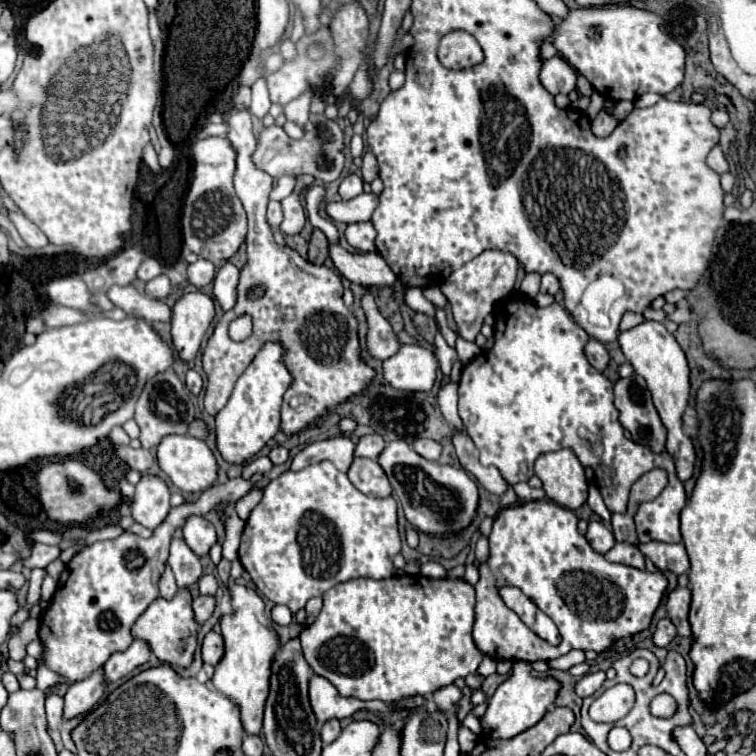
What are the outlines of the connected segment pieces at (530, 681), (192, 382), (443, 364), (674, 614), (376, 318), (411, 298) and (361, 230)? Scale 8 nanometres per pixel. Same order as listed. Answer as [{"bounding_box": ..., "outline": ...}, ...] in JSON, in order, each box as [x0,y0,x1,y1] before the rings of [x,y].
[{"bounding_box":[483,663,561,739],"outline":[[[515,663],[511,677],[501,683],[495,695],[489,699],[487,713],[483,715],[483,733],[489,733],[495,739],[507,739],[523,733],[525,729],[533,727],[545,713],[551,703],[555,703],[559,695],[561,683],[553,677],[533,677],[529,663]]]},{"bounding_box":[185,369,203,395],"outline":[[[189,369],[189,371],[187,371],[185,385],[187,385],[187,389],[189,389],[193,395],[199,395],[199,391],[201,391],[201,387],[203,387],[203,379],[201,379],[201,375],[199,375],[197,371]]]},{"bounding_box":[435,331,457,375],"outline":[[[439,331],[435,335],[435,357],[439,361],[439,367],[441,367],[443,375],[449,375],[451,373],[451,365],[457,359],[457,351],[447,345],[447,341],[443,339],[443,335]]]},{"bounding_box":[667,587,691,637],"outline":[[[677,587],[675,591],[671,591],[669,599],[667,599],[667,611],[669,611],[669,619],[675,623],[677,633],[681,637],[691,637],[691,625],[689,625],[689,605],[691,605],[691,591],[685,587]]]},{"bounding_box":[361,289,399,359],"outline":[[[365,289],[363,297],[361,297],[361,305],[363,311],[367,315],[367,351],[371,357],[375,359],[387,359],[391,357],[391,353],[395,353],[395,349],[399,349],[399,341],[395,337],[395,333],[391,331],[389,321],[379,313],[373,295],[369,293],[369,289]]]},{"bounding_box":[405,287,435,317],"outline":[[[409,287],[409,289],[407,289],[405,303],[407,303],[413,311],[423,311],[423,313],[429,315],[429,317],[435,315],[435,307],[433,307],[433,303],[425,299],[425,295],[423,295],[423,291],[421,291],[419,287]]]},{"bounding_box":[345,223,375,253],"outline":[[[353,223],[347,227],[345,237],[351,247],[355,247],[361,253],[375,251],[375,227],[371,223]]]}]

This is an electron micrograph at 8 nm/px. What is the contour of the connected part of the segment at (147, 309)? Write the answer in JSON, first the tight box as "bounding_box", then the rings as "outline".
{"bounding_box":[107,285,171,323],"outline":[[[113,285],[107,291],[107,297],[111,299],[111,303],[115,307],[121,307],[127,315],[141,317],[149,323],[159,323],[159,321],[171,319],[171,311],[169,311],[167,303],[143,297],[143,293],[139,293],[133,285],[123,285],[123,287]]]}

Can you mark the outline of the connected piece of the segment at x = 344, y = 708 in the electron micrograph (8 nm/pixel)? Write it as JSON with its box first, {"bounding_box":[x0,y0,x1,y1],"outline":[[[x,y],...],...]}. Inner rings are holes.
{"bounding_box":[309,675,365,723],"outline":[[[313,675],[309,681],[309,699],[311,707],[317,715],[319,723],[325,723],[329,719],[343,719],[351,717],[359,709],[365,707],[365,703],[357,703],[353,697],[341,697],[337,689],[321,675]]]}

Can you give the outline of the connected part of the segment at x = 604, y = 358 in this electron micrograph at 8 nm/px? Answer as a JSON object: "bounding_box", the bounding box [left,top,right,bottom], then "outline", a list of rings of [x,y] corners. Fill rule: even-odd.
{"bounding_box":[585,339,609,371],"outline":[[[589,339],[589,343],[585,345],[585,353],[587,353],[587,359],[591,361],[591,365],[597,369],[597,371],[605,371],[607,365],[609,365],[609,351],[603,343],[599,343],[597,339]]]}

